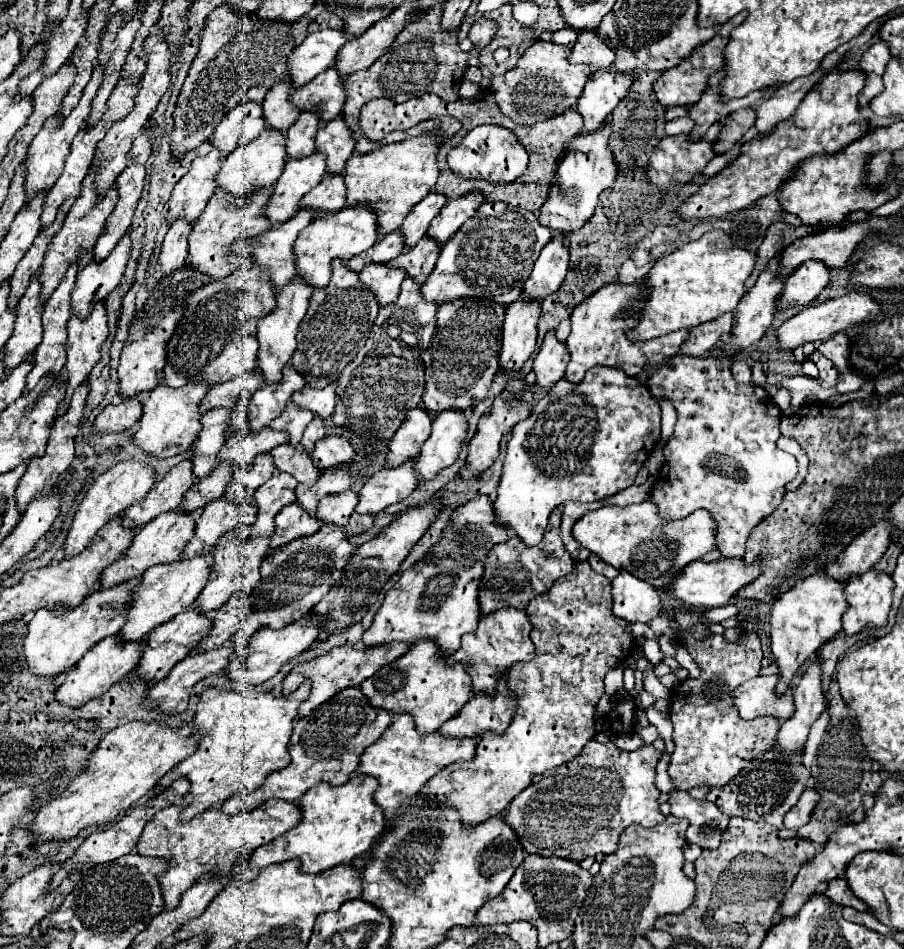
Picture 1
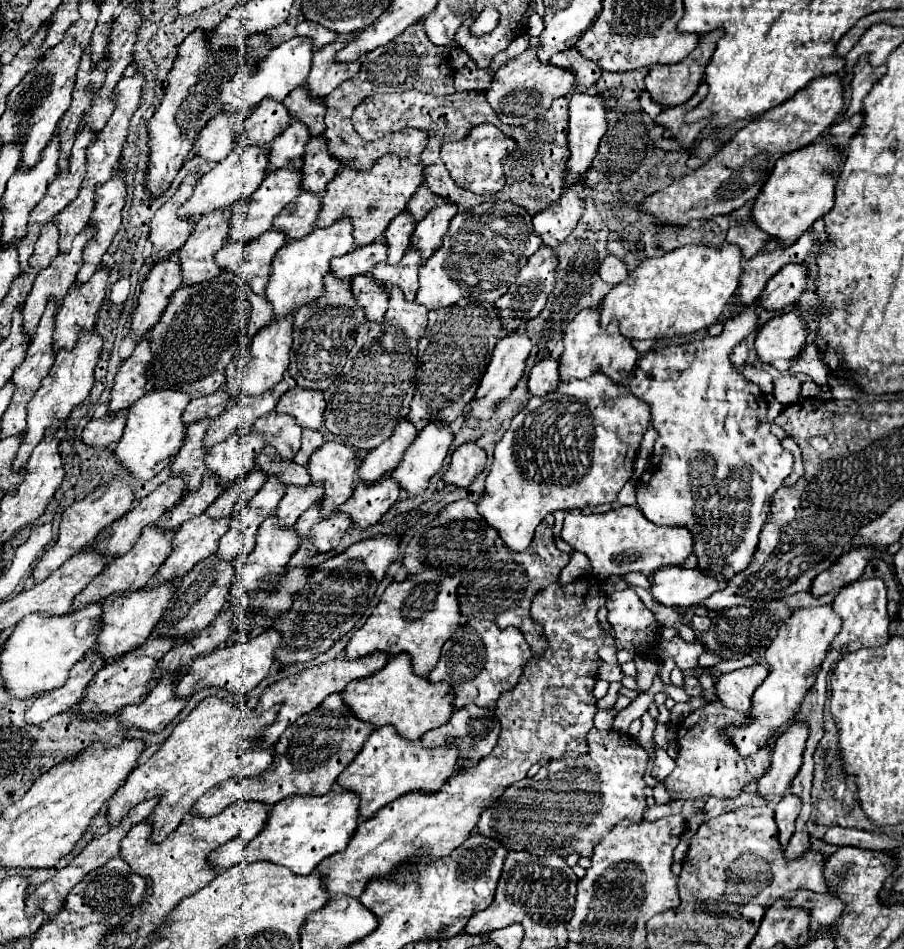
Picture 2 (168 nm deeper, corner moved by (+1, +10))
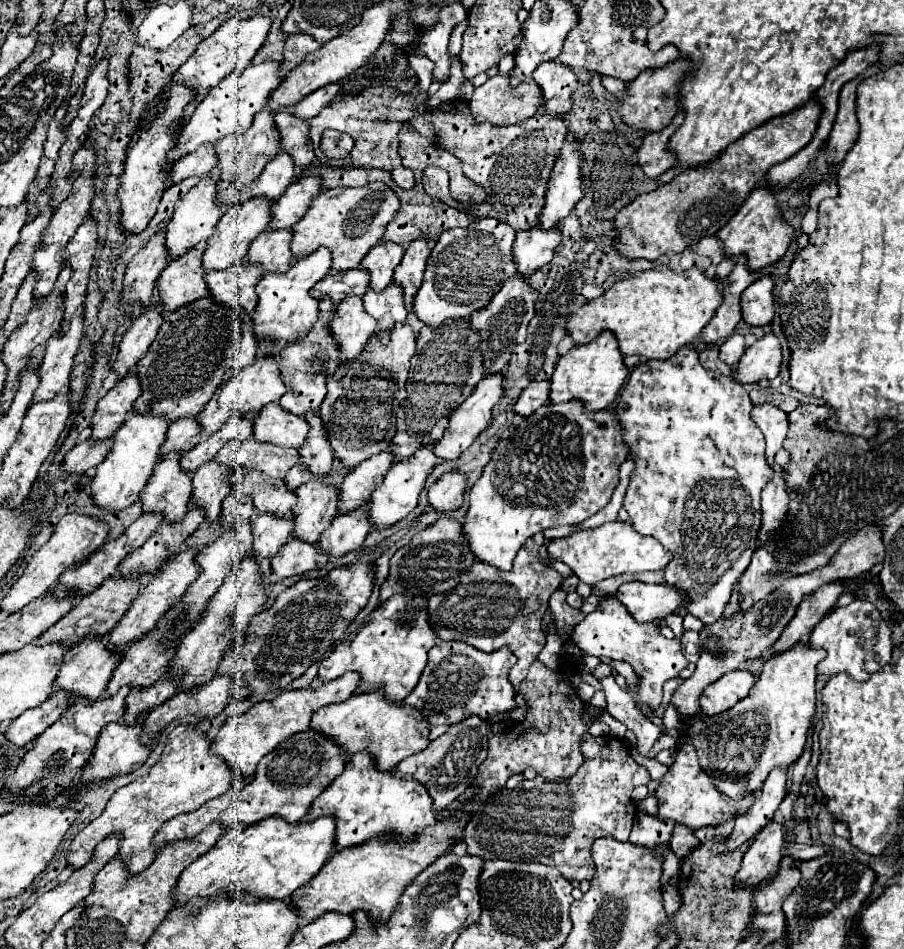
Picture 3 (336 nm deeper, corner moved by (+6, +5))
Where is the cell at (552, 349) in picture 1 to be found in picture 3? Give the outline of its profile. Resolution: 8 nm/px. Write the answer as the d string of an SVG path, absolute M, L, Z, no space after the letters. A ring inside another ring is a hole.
M532 382L518 398L514 412L520 414L522 418L528 418L530 414L534 414L534 410L538 410L540 406L548 404L548 392L550 392L550 384L548 382Z

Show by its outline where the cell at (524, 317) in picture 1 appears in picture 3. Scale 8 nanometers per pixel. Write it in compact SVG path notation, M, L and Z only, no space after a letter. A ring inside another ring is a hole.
M502 374L484 376L484 378L480 380L480 384L476 386L476 390L452 412L450 424L448 424L444 436L432 446L434 454L436 454L442 462L446 462L446 460L456 460L456 458L474 442L474 438L476 438L482 430L486 430L486 426L490 424L492 408L494 408L494 404L502 398L502 382L504 382L504 376L502 376Z

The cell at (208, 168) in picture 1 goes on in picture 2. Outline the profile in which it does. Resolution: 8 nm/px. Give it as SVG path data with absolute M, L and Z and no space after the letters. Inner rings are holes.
M195 173L187 175L181 187L175 191L175 195L169 197L169 201L163 203L155 213L151 221L151 233L149 233L149 241L153 243L153 253L151 253L153 261L169 257L169 253L177 251L193 233L195 219L183 221L177 213L183 207L183 203L191 197L197 181L199 181L199 175Z

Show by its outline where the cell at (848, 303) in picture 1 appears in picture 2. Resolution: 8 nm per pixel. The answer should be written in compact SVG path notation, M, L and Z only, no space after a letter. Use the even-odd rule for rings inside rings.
M791 309L789 313L769 319L755 341L757 355L763 363L775 363L777 359L793 359L805 347L807 321L801 309Z

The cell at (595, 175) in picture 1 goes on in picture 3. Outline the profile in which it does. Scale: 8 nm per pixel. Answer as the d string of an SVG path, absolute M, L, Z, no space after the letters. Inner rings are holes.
M556 228L542 230L524 230L516 234L514 240L514 264L518 266L518 274L528 278L532 276L538 268L548 264L554 256L554 248L560 244L560 232Z

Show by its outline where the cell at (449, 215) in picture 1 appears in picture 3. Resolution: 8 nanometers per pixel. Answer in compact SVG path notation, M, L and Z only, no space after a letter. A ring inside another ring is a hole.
M424 238L418 242L412 242L408 246L408 250L404 252L402 262L394 270L394 282L398 286L402 286L404 304L406 304L408 312L412 312L412 300L422 286L422 276L426 270L428 254L430 254L430 248L428 248L428 242Z

